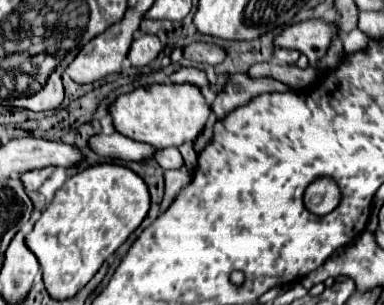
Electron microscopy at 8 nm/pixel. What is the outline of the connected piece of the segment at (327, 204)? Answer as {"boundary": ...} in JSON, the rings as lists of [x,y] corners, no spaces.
{"boundary":[[[323,179],[315,181],[315,185],[305,191],[305,207],[315,215],[325,215],[337,207],[339,201],[339,189],[333,185],[333,181]]]}

